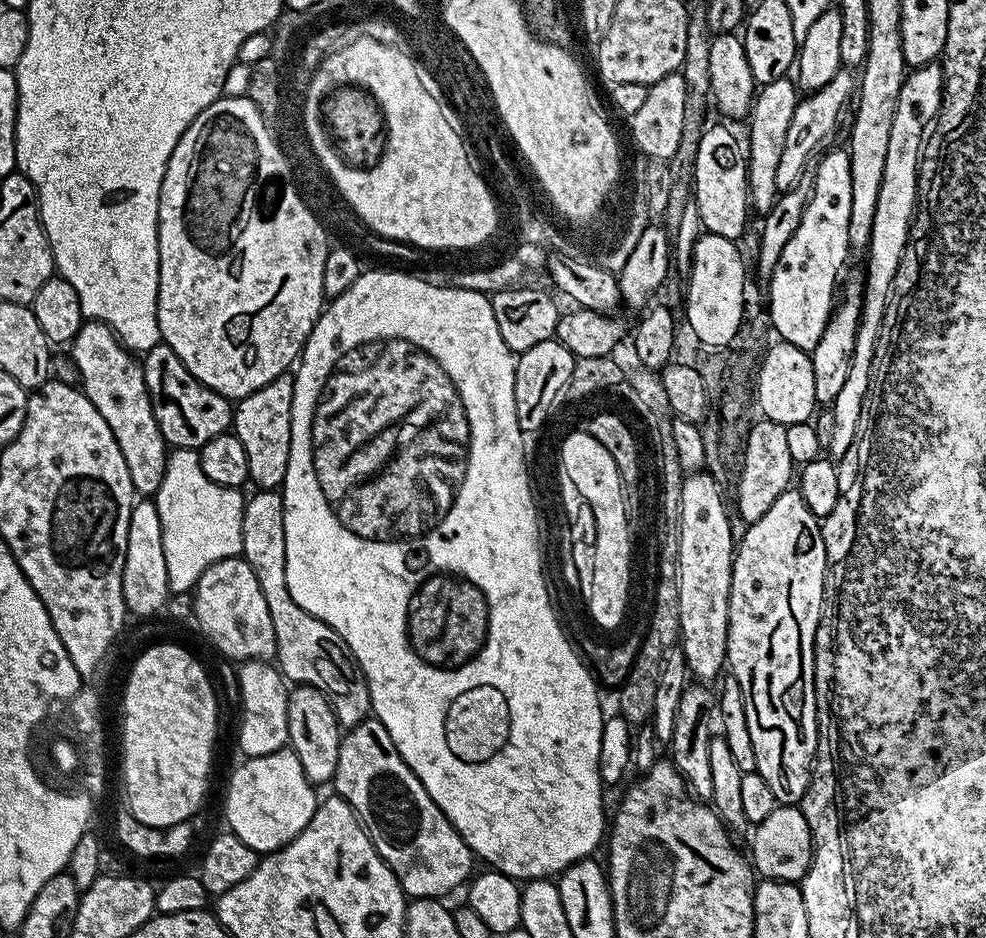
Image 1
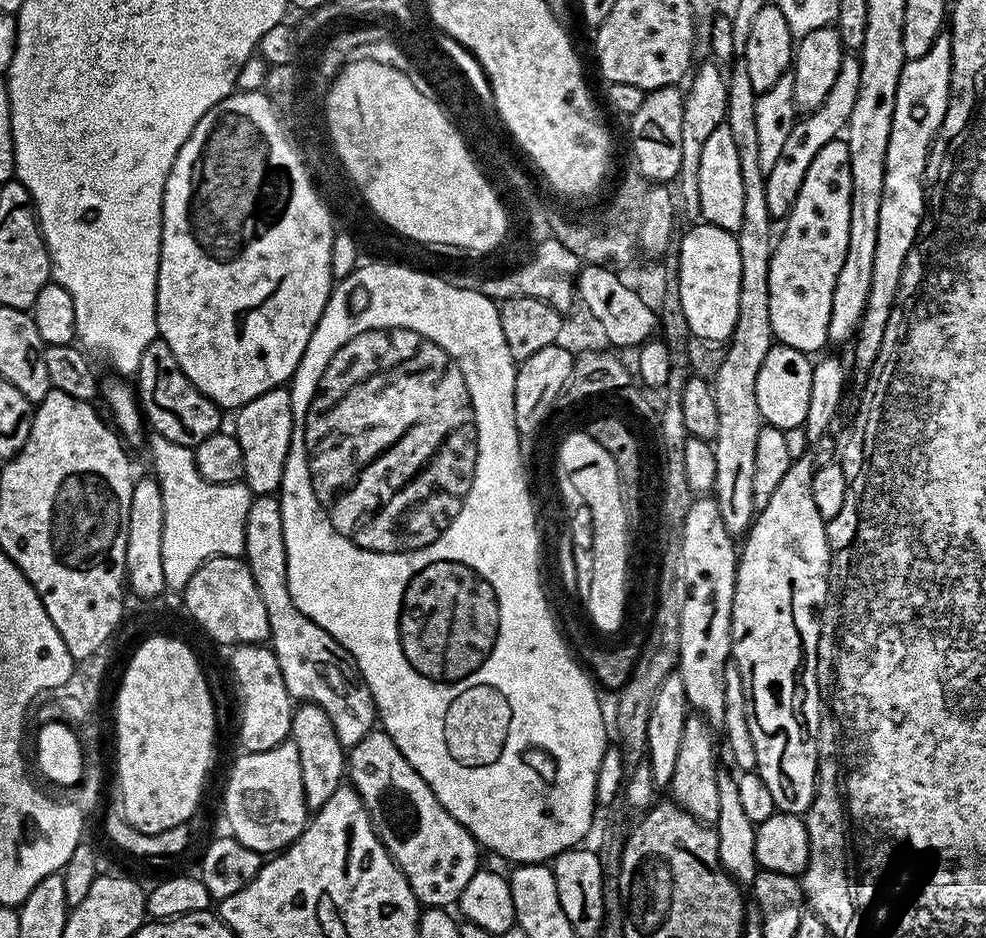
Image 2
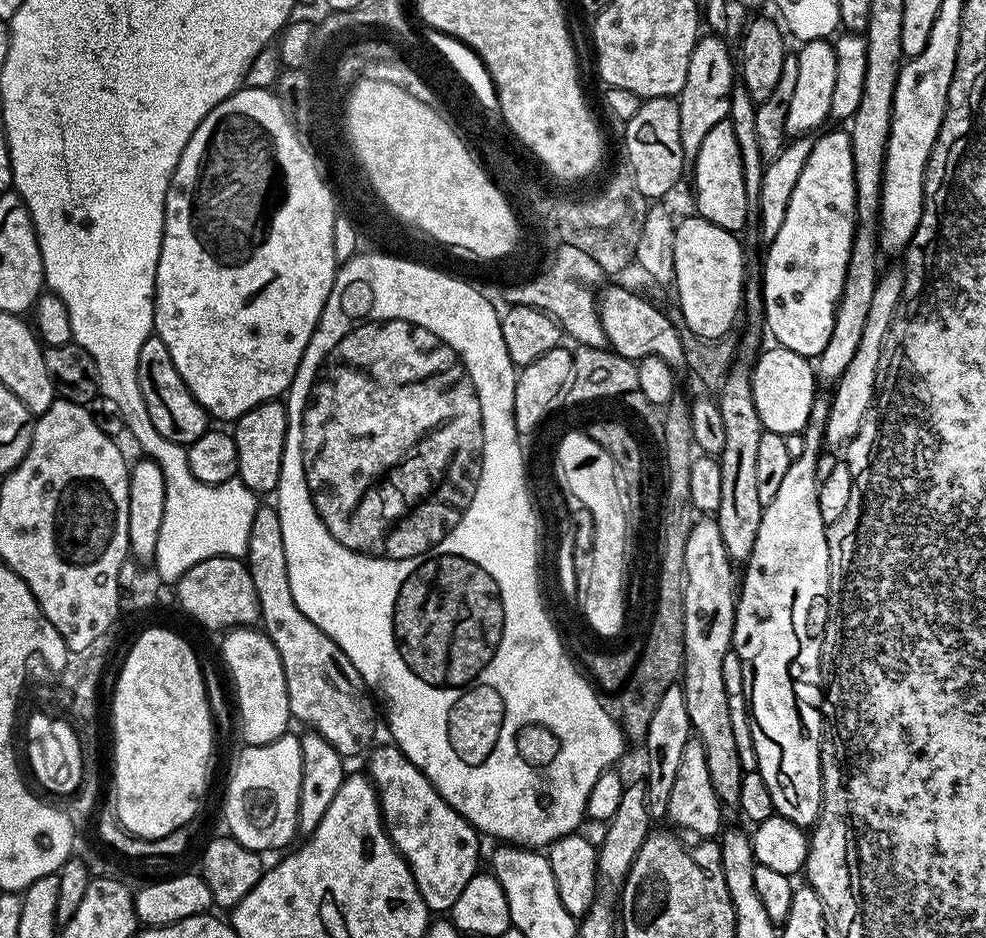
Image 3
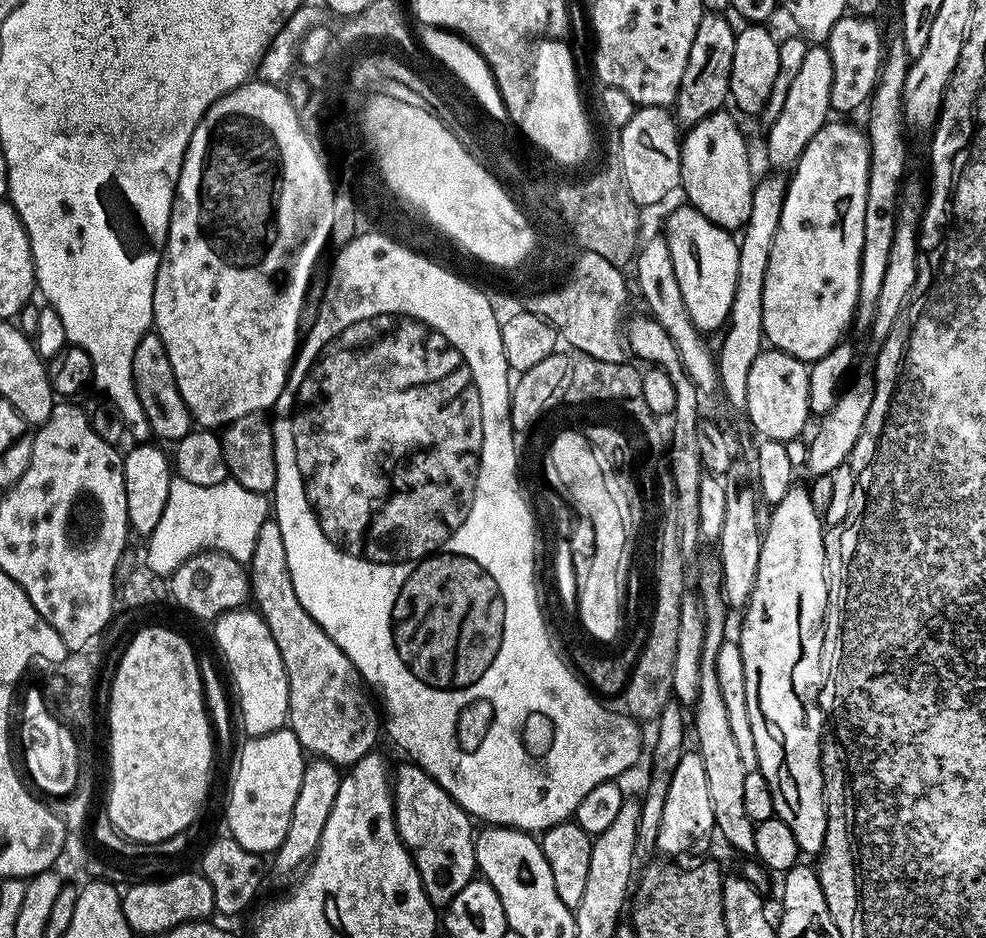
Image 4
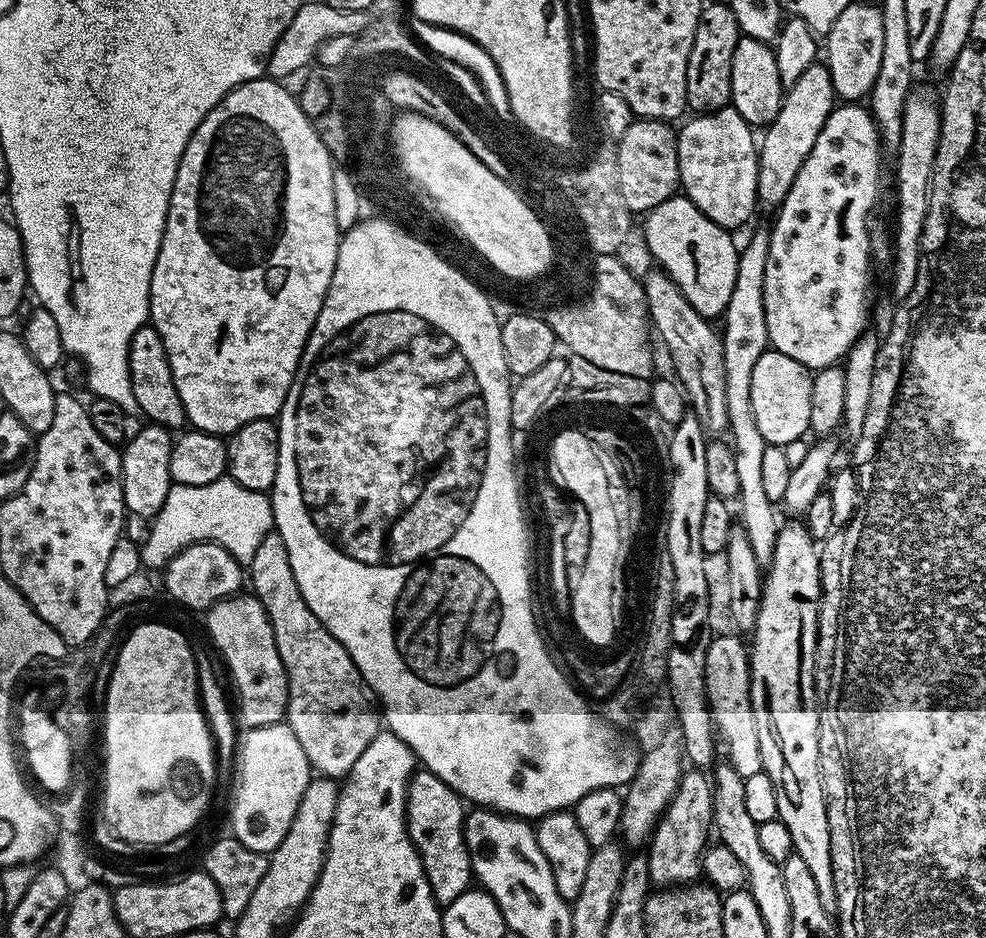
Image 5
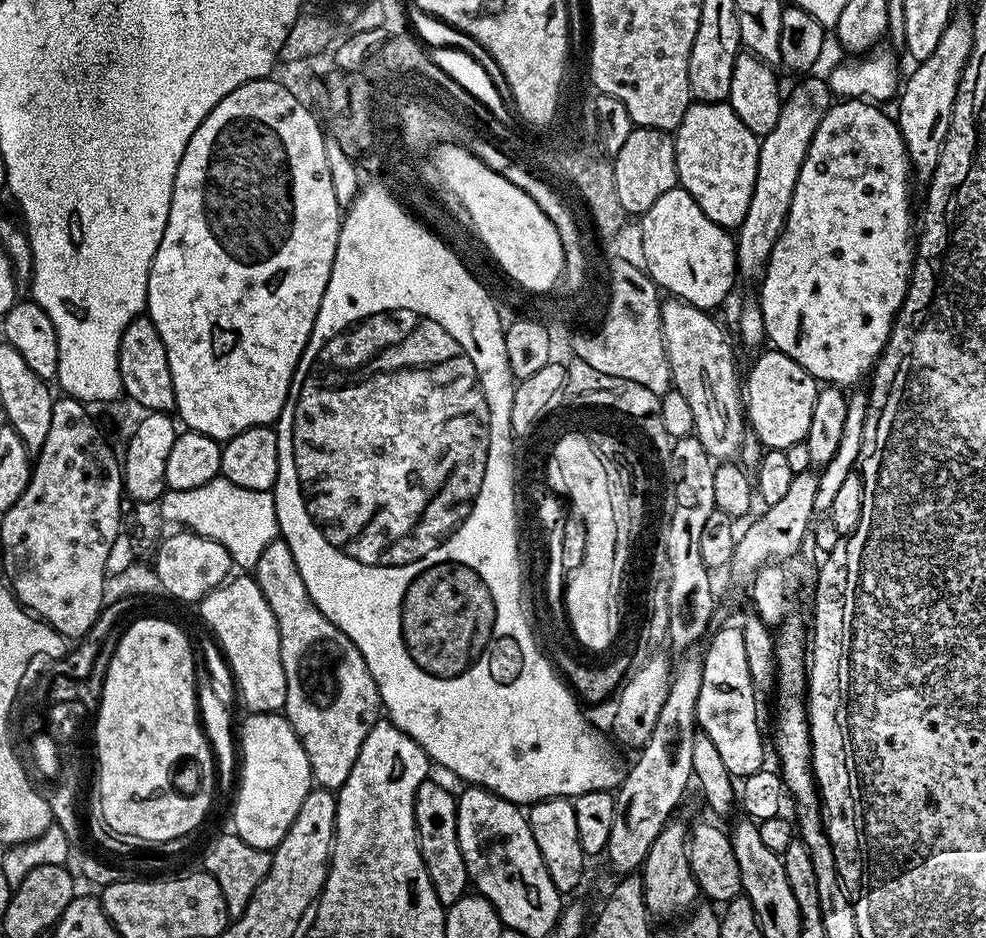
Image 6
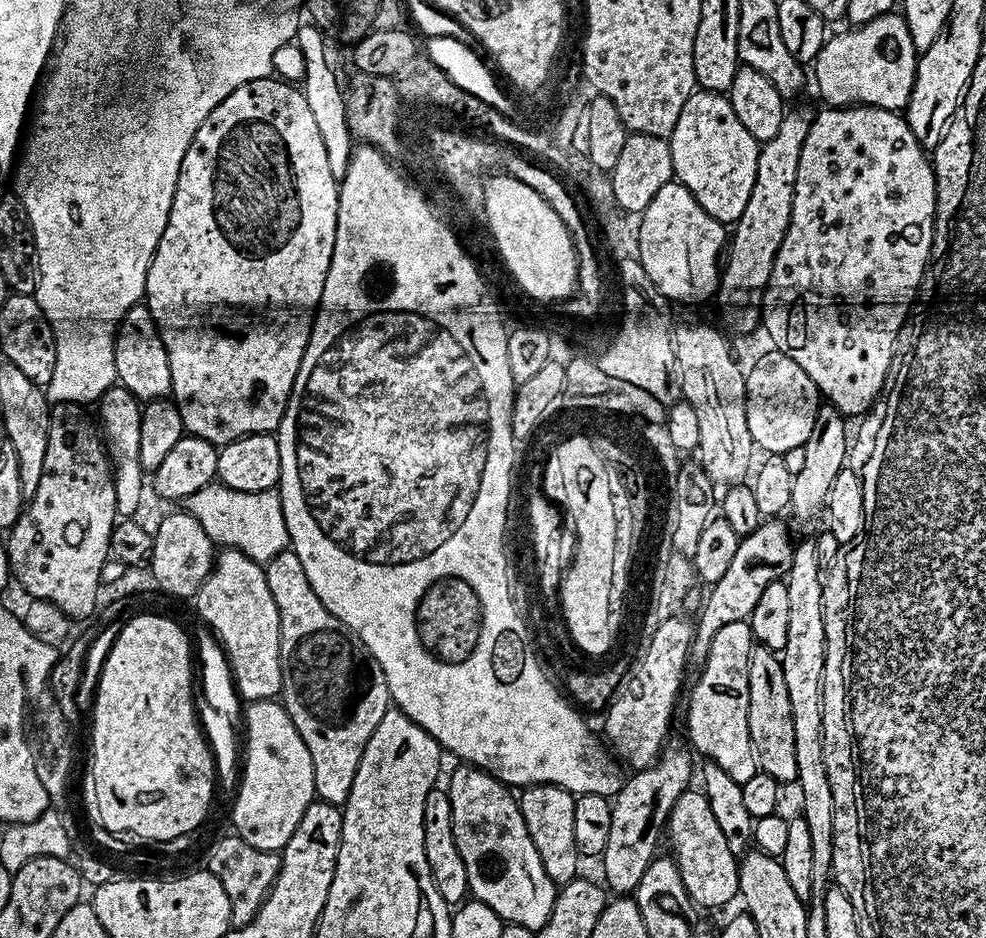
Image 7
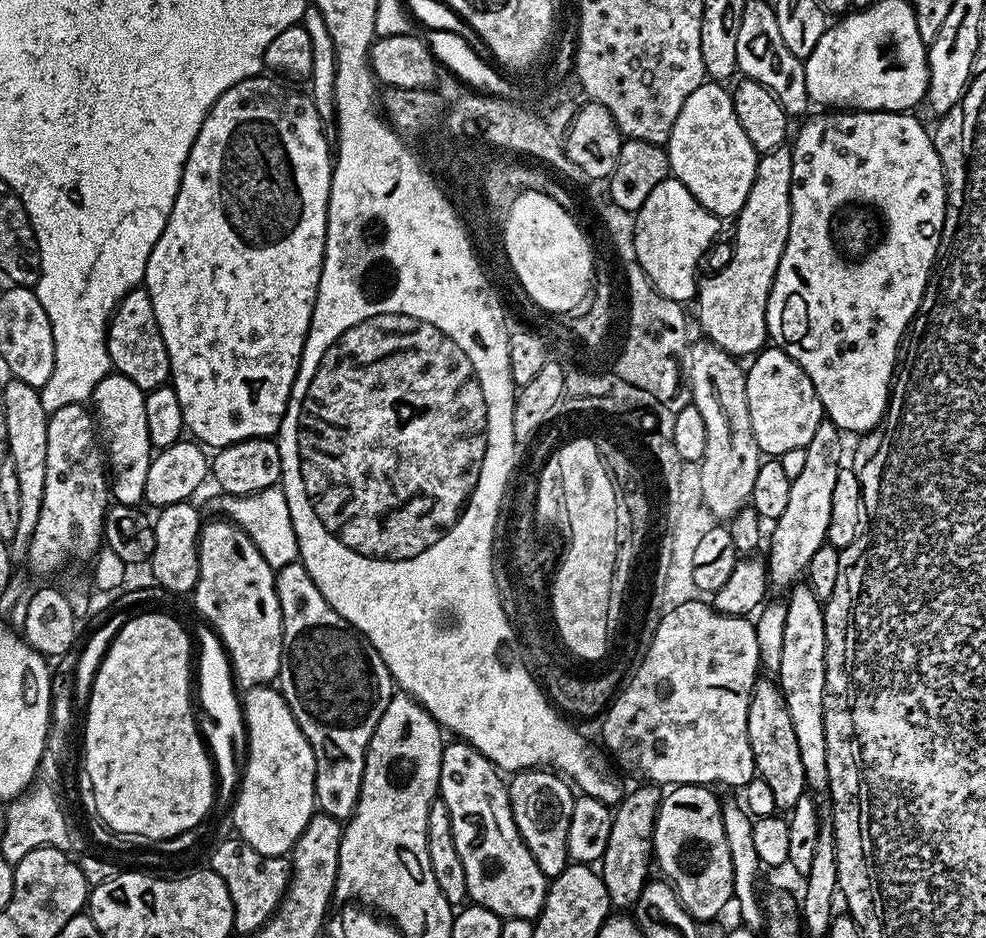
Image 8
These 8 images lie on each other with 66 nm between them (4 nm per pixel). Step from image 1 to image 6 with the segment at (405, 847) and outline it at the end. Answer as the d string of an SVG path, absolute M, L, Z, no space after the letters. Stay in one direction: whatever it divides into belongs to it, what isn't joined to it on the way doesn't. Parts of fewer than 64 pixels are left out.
M429 778L422 782L422 786L418 786L418 794L414 802L416 841L420 844L420 853L430 874L434 894L438 894L441 904L447 906L458 902L458 898L466 895L470 888L470 881L466 862L462 858L462 850L458 846L457 797L454 792L452 796L450 789L435 784L434 780Z

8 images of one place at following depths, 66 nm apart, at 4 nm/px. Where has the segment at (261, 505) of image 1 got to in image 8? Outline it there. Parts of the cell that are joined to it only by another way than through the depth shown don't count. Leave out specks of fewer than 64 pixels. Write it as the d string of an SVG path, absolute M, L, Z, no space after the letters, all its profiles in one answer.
M299 562L287 564L286 566L275 569L275 574L278 606L282 610L282 662L280 663L278 690L284 695L284 701L290 706L290 710L302 730L302 734L306 734L306 742L310 742L310 750L314 750L317 809L325 812L328 816L332 816L336 820L347 822L352 816L352 813L356 811L356 803L360 797L360 787L362 786L362 770L366 766L368 743L378 726L378 718L382 718L386 706L392 701L394 681L390 670L386 666L386 662L382 662L378 650L374 650L372 643L366 637L359 635L352 624L346 622L346 618L342 618L342 614L338 614L338 610L334 610L334 606L330 606L330 602L326 602L322 590L318 590L318 586L314 586L314 578L310 578L310 574L304 569L303 564Z

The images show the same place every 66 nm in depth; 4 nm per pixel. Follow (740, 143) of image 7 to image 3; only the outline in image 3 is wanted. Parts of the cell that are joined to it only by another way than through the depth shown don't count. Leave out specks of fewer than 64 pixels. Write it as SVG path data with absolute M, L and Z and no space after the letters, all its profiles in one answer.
M728 120L718 122L706 139L702 141L702 150L694 167L696 174L696 208L702 218L722 226L722 230L740 234L748 224L746 187L743 181L742 155L739 153L738 141Z

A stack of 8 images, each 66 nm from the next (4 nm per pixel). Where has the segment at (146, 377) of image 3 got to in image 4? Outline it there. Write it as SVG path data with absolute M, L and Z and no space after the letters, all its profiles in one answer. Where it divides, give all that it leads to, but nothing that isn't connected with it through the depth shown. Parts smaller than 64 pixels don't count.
M149 330L142 338L142 342L138 342L138 350L134 350L132 369L134 390L138 390L138 402L142 402L142 410L146 410L146 418L152 427L152 436L161 441L178 442L186 438L186 434L193 432L192 411L186 406L178 390L178 382L170 366L170 354L166 354L166 346L162 346L162 338L156 331Z

